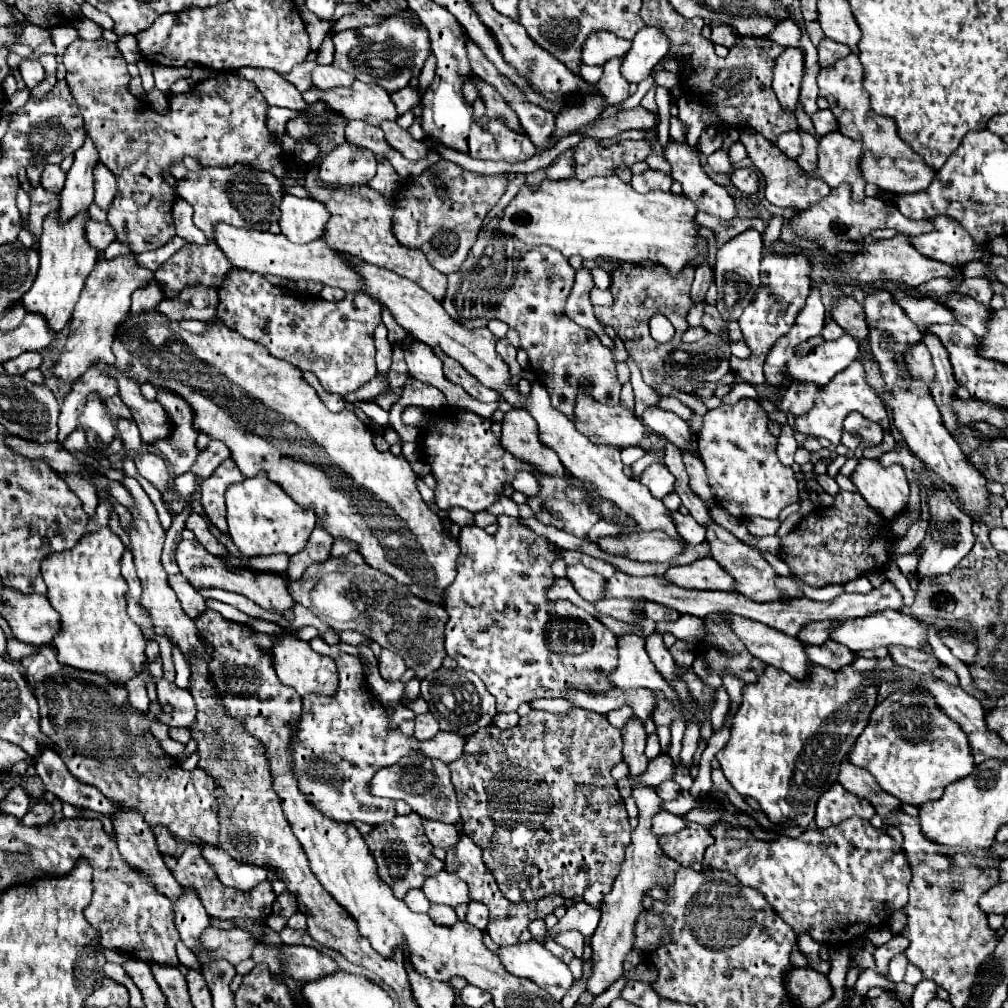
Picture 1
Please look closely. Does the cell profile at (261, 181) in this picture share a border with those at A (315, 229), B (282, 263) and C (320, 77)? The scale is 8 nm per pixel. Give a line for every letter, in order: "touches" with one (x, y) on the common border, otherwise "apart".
A: touches (279, 208)
B: touches (236, 227)
C: apart

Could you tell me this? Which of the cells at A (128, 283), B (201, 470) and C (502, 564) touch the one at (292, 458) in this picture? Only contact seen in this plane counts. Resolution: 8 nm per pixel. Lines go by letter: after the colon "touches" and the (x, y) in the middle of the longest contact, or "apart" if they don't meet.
A: touches (114, 336)
B: touches (225, 445)
C: touches (456, 570)

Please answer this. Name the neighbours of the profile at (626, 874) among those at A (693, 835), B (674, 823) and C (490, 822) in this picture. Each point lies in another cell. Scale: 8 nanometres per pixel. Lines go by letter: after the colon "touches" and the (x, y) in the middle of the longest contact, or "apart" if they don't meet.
A: touches (671, 858)
B: touches (651, 823)
C: touches (623, 859)

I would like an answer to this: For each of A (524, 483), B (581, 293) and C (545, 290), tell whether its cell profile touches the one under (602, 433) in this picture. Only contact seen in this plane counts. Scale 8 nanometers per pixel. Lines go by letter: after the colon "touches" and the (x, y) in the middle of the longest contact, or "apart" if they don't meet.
A: apart
B: apart
C: touches (590, 393)

